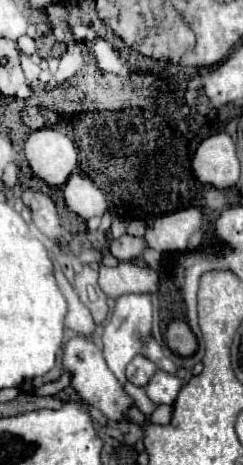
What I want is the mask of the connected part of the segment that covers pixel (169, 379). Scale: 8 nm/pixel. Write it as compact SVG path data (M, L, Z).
M157 371L155 377L151 377L151 381L145 385L145 393L155 405L161 405L161 403L171 405L177 397L179 389L181 389L181 379L177 375L169 375L165 371Z

